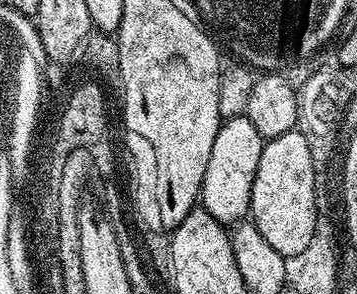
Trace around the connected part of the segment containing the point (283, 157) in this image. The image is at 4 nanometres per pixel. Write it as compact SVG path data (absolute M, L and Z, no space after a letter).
M294 130L264 141L250 187L249 212L253 227L263 234L263 238L267 238L267 242L271 242L271 246L275 246L280 256L299 254L311 241L317 232L317 187L313 181L313 149L309 136Z

